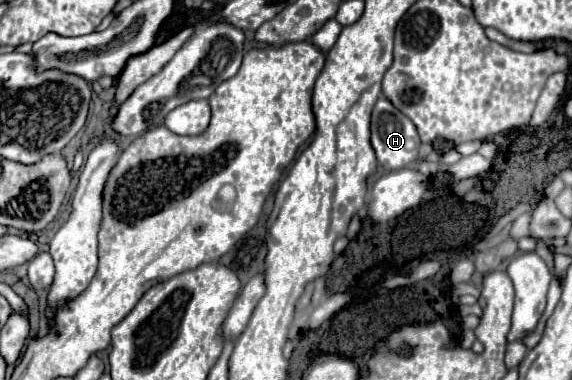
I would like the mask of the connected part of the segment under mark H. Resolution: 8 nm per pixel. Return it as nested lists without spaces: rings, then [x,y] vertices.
[[[384,96],[372,110],[372,148],[384,170],[400,170],[416,160],[420,138],[416,126]]]

